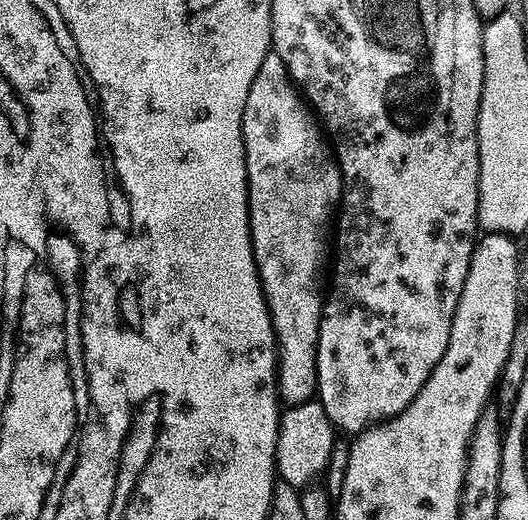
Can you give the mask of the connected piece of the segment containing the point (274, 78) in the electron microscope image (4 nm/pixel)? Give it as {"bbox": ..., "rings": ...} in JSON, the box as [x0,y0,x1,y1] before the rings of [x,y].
{"bbox":[243,52,341,406],"rings":[[[274,52],[261,60],[261,68],[257,68],[257,76],[253,76],[249,96],[245,96],[243,143],[251,243],[275,329],[279,397],[287,406],[299,405],[311,400],[315,394],[315,348],[325,297],[324,291],[319,291],[319,273],[323,270],[323,257],[329,254],[329,231],[341,202],[341,175],[339,163],[325,141],[316,115],[291,81],[285,62]]]}

